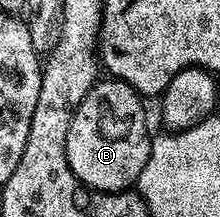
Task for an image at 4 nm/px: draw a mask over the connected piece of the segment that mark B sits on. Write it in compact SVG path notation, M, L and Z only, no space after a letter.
M100 79L81 99L65 139L67 162L75 180L99 193L121 193L138 182L151 150L152 130L147 130L144 98L129 83Z

